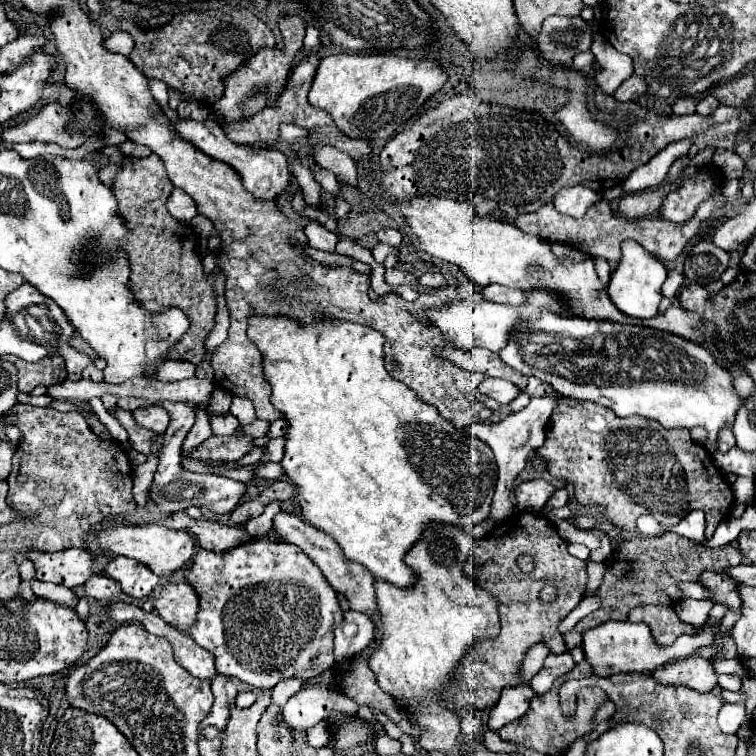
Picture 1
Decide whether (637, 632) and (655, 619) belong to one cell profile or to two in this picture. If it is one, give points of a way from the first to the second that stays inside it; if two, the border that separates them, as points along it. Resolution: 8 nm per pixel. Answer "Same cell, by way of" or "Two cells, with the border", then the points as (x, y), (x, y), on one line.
Two cells, with the border (628, 620), (646, 623), (650, 627), (658, 645), (670, 646), (681, 634), (692, 633)

